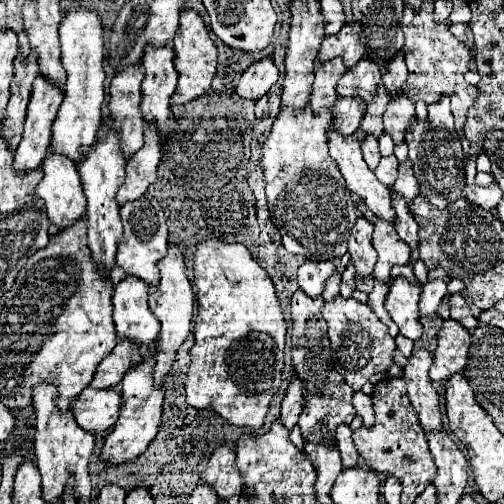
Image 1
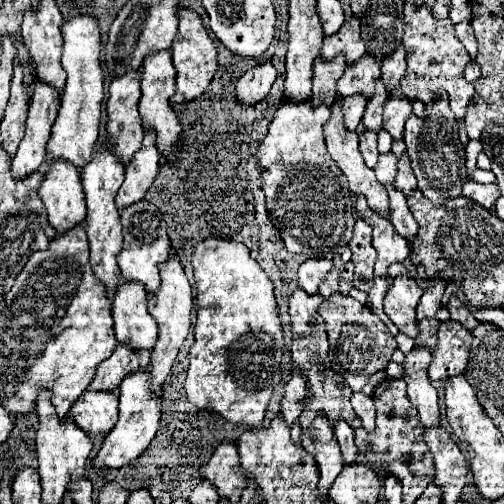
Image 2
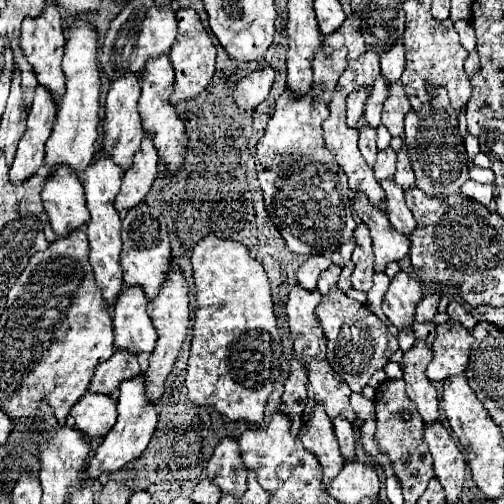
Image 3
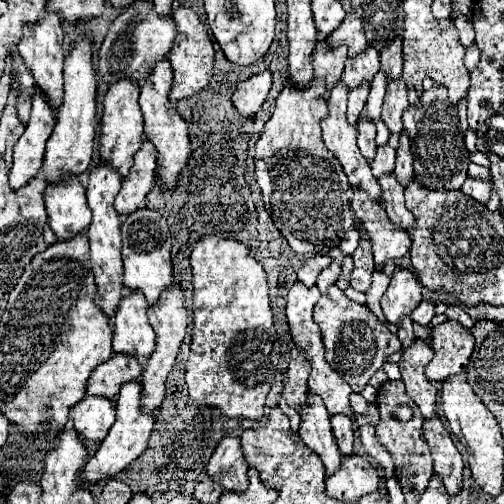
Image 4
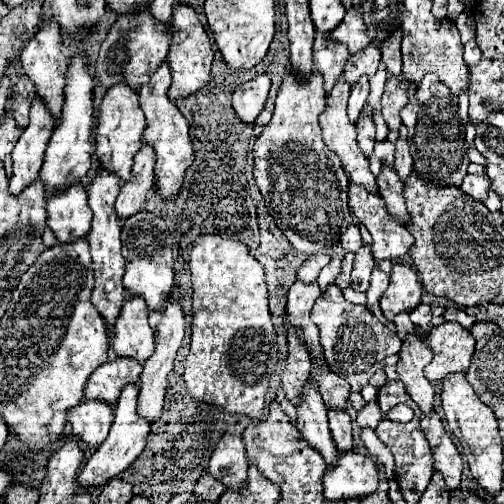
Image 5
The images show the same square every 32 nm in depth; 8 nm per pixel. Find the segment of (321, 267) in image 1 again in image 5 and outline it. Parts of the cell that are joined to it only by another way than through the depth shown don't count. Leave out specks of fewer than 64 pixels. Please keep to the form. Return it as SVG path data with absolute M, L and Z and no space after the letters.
M316 254L316 256L310 256L310 258L300 266L298 278L300 278L300 280L308 280L308 282L316 280L318 274L320 274L320 270L322 270L328 262L330 262L330 254Z

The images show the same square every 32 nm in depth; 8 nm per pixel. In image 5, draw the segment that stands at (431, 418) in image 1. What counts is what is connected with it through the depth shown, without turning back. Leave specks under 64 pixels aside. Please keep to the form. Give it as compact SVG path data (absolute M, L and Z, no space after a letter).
M408 334L402 340L402 348L398 352L396 372L406 386L406 392L410 398L420 406L424 414L432 410L434 400L434 388L424 376L424 366L432 362L432 350L426 346L426 342L418 334Z

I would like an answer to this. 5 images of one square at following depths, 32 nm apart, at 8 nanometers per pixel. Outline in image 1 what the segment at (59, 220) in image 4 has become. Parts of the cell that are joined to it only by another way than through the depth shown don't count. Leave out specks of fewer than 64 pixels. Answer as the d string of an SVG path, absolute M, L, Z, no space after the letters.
M50 154L44 160L44 178L36 186L36 192L46 204L48 220L52 224L56 224L58 230L70 228L76 220L80 220L86 214L86 196L82 192L82 182L80 182L76 164L72 164L72 160L68 160L66 156L52 156Z

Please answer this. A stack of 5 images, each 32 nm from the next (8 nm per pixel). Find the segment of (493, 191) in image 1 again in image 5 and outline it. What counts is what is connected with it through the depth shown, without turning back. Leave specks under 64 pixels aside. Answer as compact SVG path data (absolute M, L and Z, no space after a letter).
M466 174L460 188L464 192L468 192L468 196L484 202L486 196L488 196L488 178L486 176L478 176L478 174Z

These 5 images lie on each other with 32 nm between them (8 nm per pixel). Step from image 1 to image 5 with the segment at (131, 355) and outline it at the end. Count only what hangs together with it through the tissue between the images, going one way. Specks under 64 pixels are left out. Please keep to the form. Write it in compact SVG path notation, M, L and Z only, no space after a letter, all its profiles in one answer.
M116 358L108 364L102 364L100 368L94 370L90 376L86 388L84 388L84 398L86 400L102 400L110 406L114 406L120 398L120 392L128 384L138 384L142 374L142 364L136 360L128 358Z

